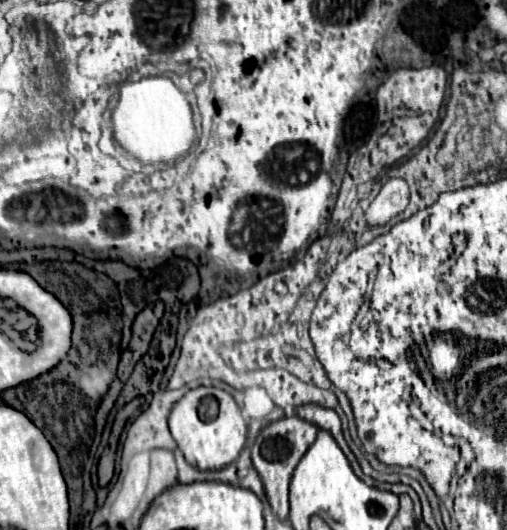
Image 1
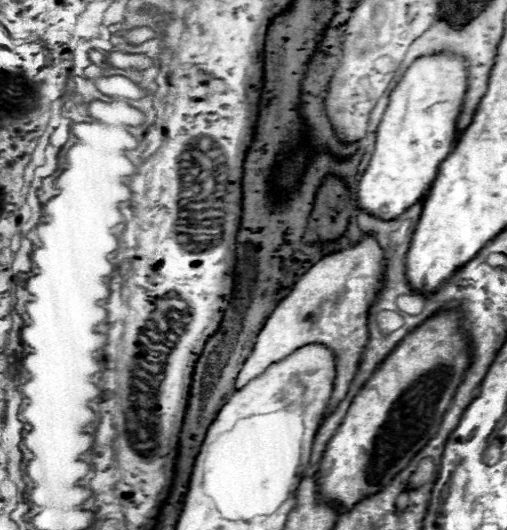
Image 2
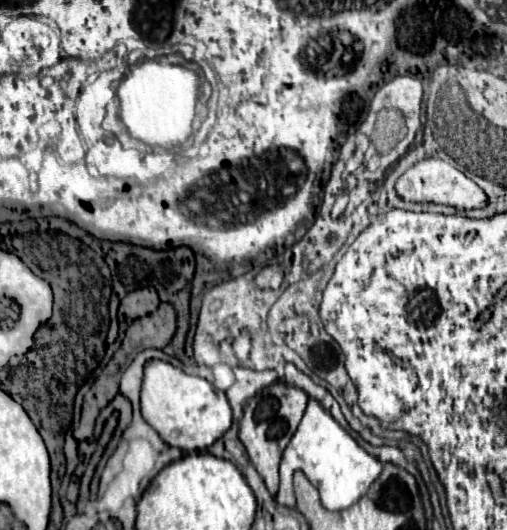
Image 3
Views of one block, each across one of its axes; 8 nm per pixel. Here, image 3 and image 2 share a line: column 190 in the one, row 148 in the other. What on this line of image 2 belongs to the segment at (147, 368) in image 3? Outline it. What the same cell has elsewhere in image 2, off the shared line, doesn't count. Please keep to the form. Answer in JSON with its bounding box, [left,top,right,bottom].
[358,54,468,220]

